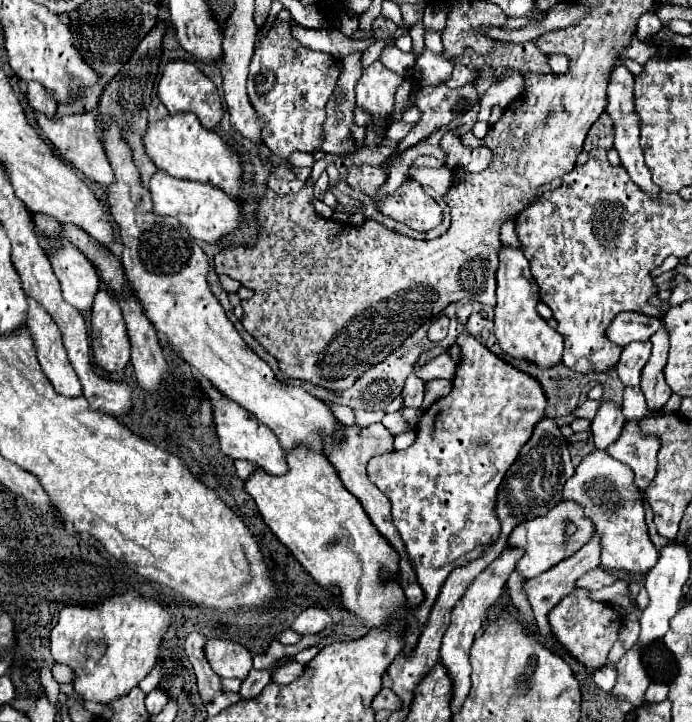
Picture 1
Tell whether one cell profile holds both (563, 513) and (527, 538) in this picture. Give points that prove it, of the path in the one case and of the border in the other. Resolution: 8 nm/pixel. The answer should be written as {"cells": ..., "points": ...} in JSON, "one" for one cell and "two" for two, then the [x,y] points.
{"cells":"one","points":[[544,523]]}

